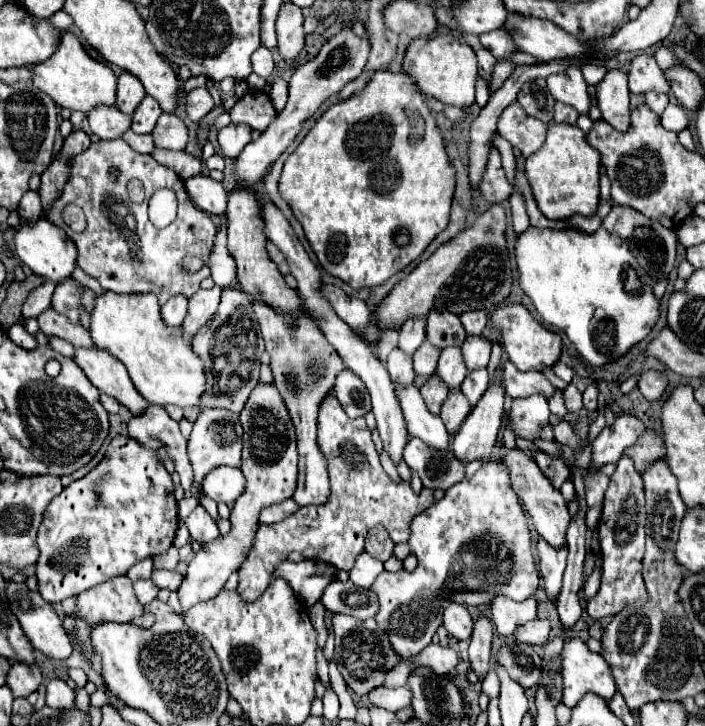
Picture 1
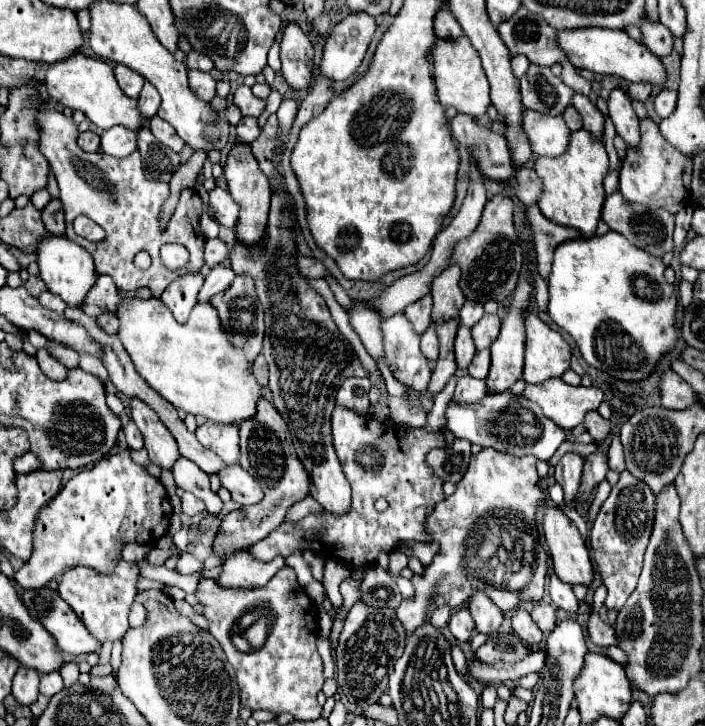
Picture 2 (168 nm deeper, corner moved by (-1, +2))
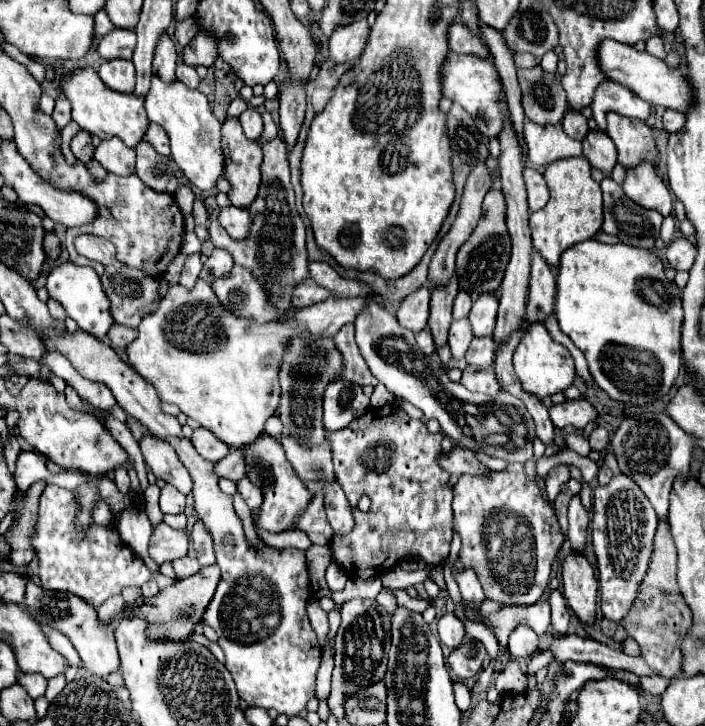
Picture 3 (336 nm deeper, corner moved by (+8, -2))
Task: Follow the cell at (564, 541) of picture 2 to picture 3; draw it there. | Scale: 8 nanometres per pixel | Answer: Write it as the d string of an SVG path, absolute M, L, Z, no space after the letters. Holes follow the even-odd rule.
M571 551L561 567L563 595L571 611L583 621L593 623L597 615L597 579L593 565L579 551Z

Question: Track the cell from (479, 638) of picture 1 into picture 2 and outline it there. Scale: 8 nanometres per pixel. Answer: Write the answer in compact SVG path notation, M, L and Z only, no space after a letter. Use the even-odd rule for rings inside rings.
M484 591L472 593L472 597L468 599L468 609L472 613L478 633L496 633L504 621L504 613L496 607L496 603L492 603L492 599L488 599L488 595L484 595Z

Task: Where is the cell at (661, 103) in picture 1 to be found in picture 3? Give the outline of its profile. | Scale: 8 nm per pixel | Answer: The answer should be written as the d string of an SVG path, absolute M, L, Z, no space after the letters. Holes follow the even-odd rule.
M665 109L663 113L663 127L665 131L679 131L683 127L685 119L683 119L683 113L681 111L675 111L675 109Z

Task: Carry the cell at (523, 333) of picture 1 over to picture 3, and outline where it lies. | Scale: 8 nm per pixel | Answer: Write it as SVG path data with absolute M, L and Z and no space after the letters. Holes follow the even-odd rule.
M529 323L525 327L519 347L515 349L515 355L513 355L513 365L523 389L537 397L547 397L547 395L565 391L575 377L575 365L569 351L563 345L555 343L541 323Z

